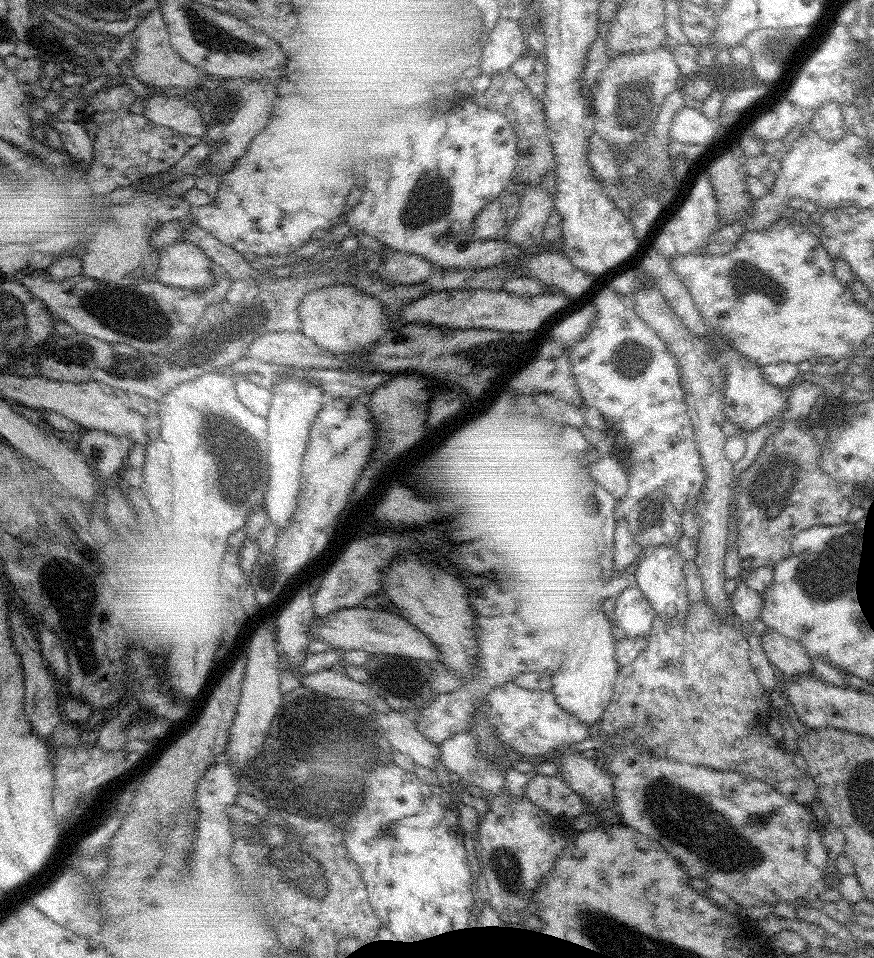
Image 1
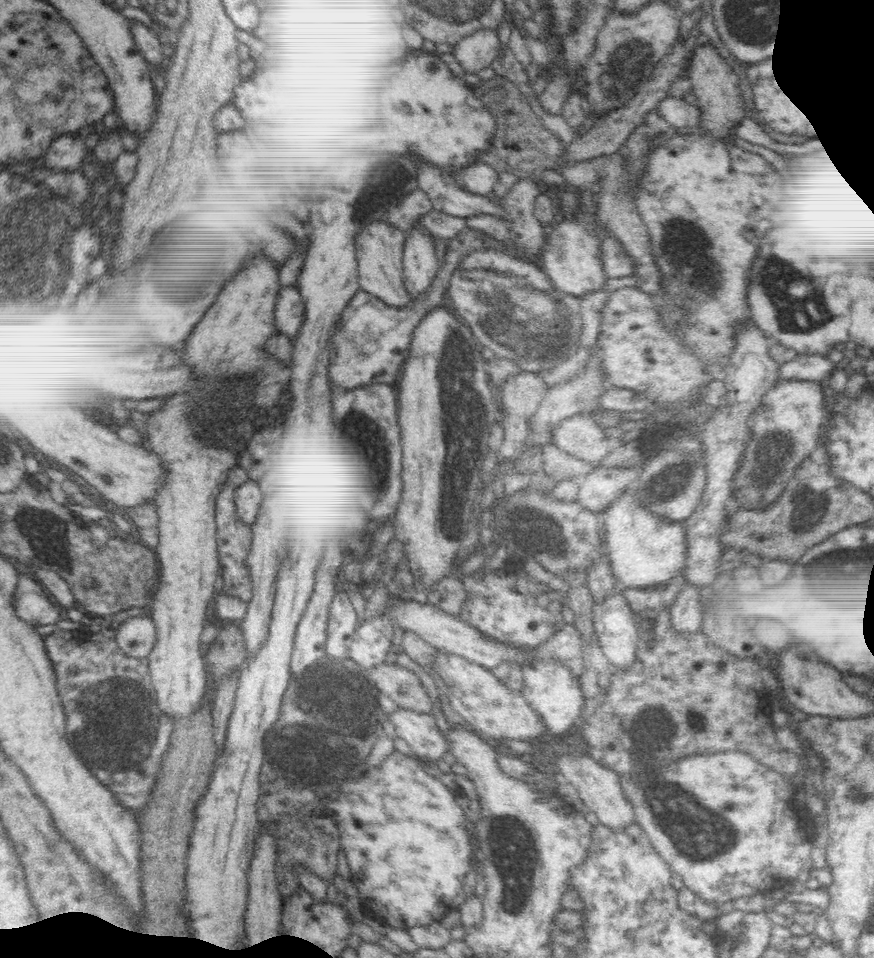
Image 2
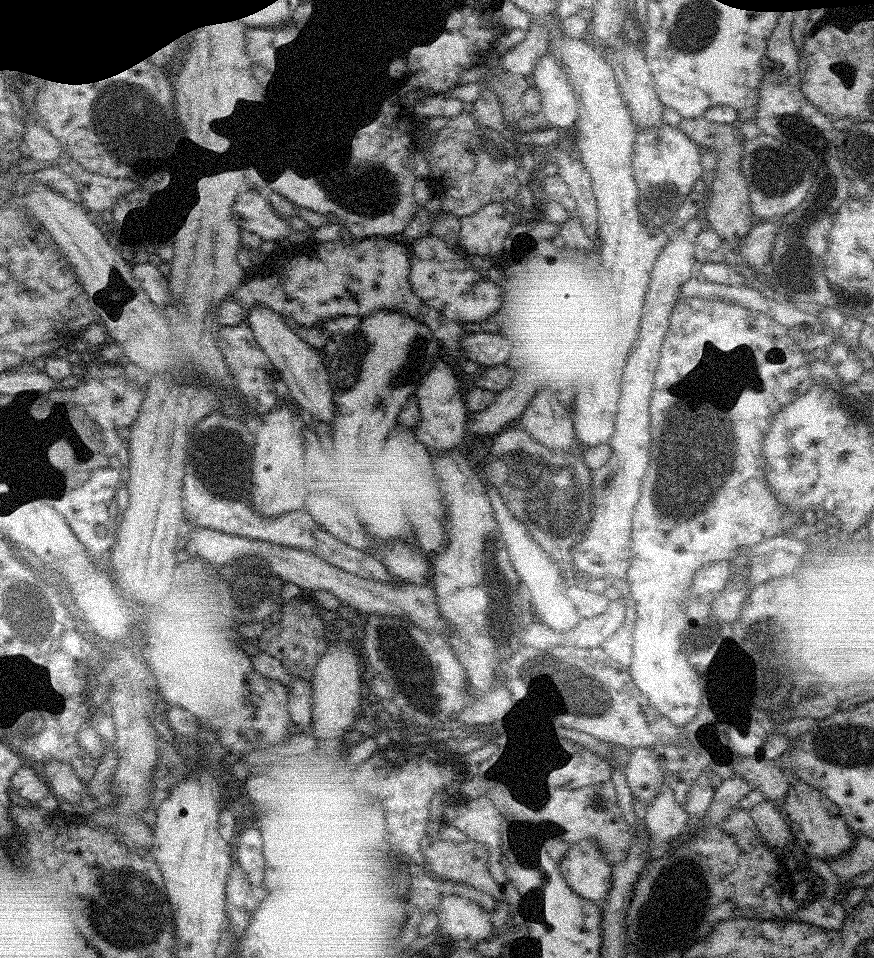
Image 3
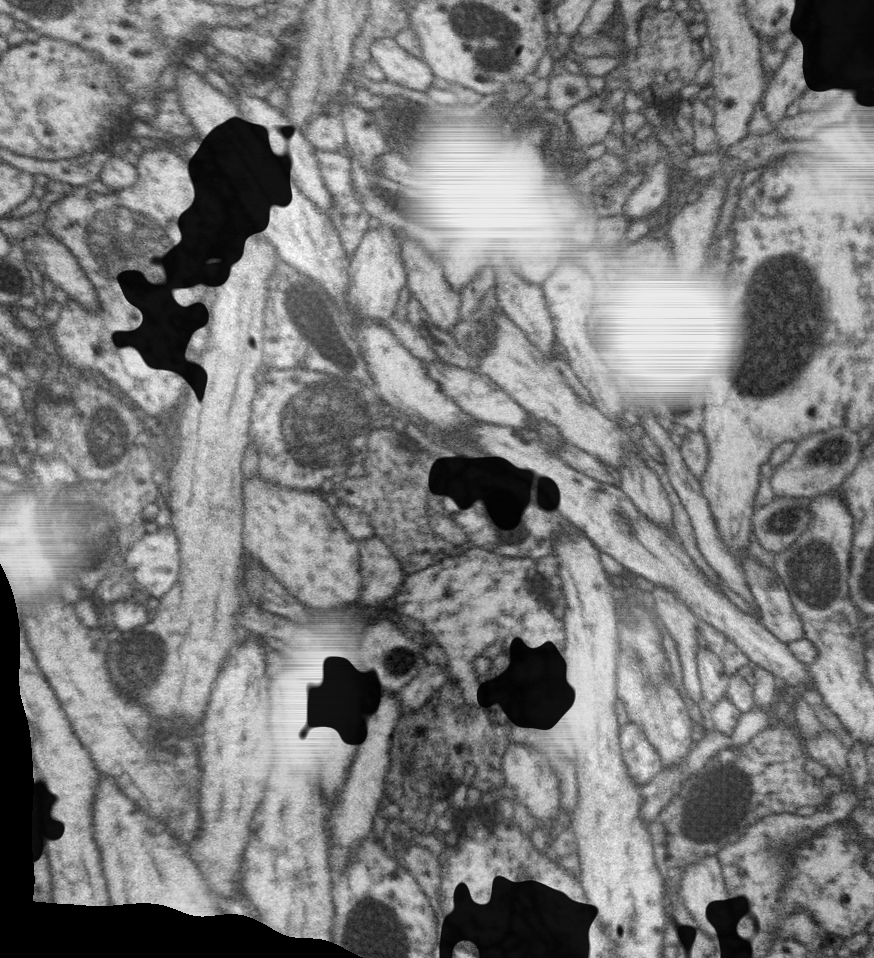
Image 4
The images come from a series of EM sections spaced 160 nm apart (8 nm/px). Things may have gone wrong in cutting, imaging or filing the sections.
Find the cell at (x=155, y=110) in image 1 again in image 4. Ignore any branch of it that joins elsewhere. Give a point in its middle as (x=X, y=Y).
(x=402, y=68)

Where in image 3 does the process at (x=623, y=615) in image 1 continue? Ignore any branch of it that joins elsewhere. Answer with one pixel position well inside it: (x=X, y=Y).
(x=666, y=818)

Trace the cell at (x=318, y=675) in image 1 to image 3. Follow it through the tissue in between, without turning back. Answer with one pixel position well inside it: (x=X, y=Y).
(x=468, y=862)

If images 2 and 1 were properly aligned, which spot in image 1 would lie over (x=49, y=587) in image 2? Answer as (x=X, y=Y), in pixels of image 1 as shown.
(x=62, y=677)

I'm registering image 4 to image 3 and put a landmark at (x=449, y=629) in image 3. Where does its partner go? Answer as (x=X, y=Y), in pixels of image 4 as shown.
(x=530, y=458)

